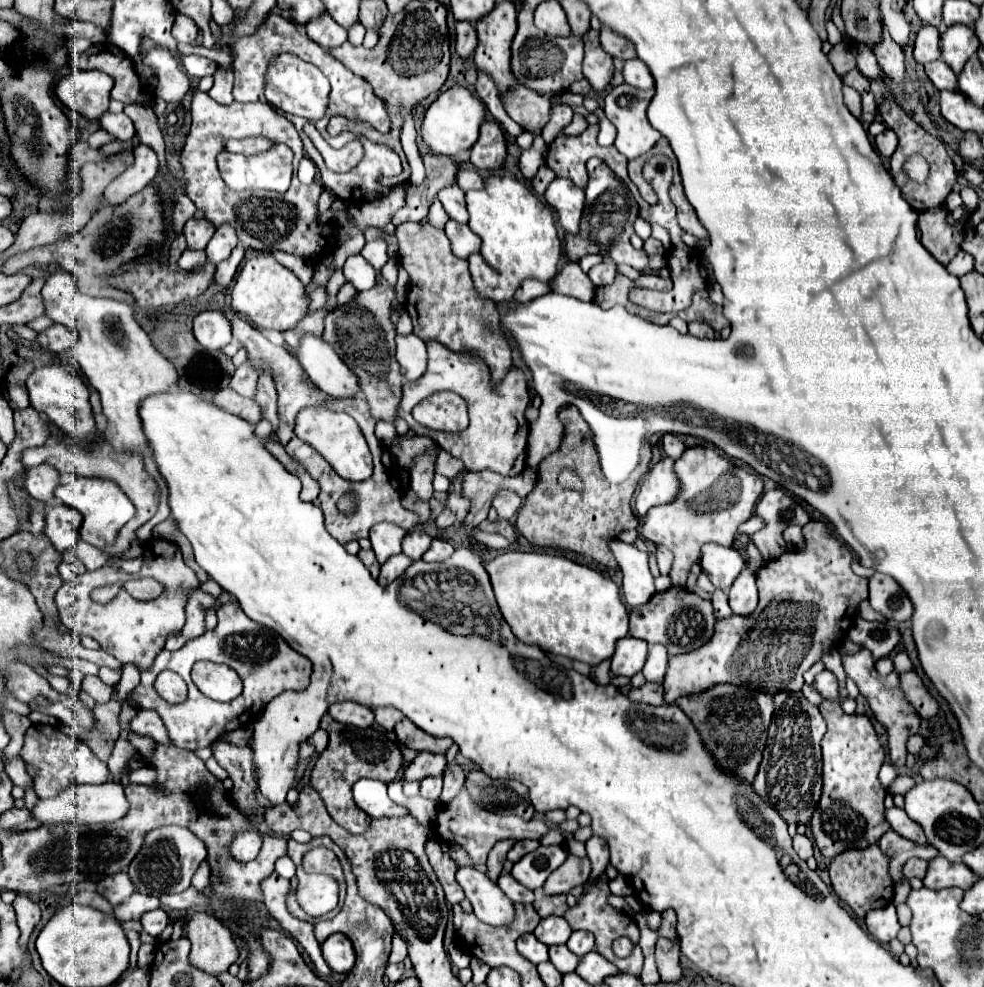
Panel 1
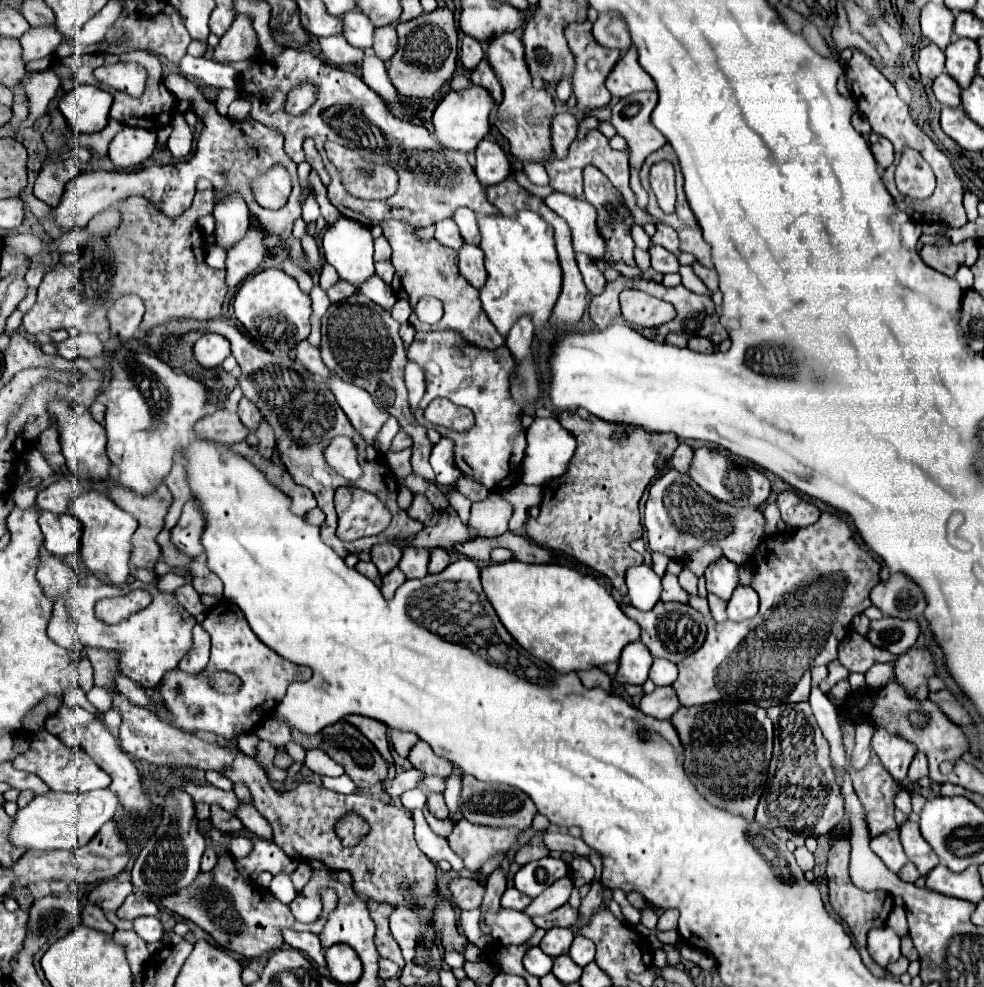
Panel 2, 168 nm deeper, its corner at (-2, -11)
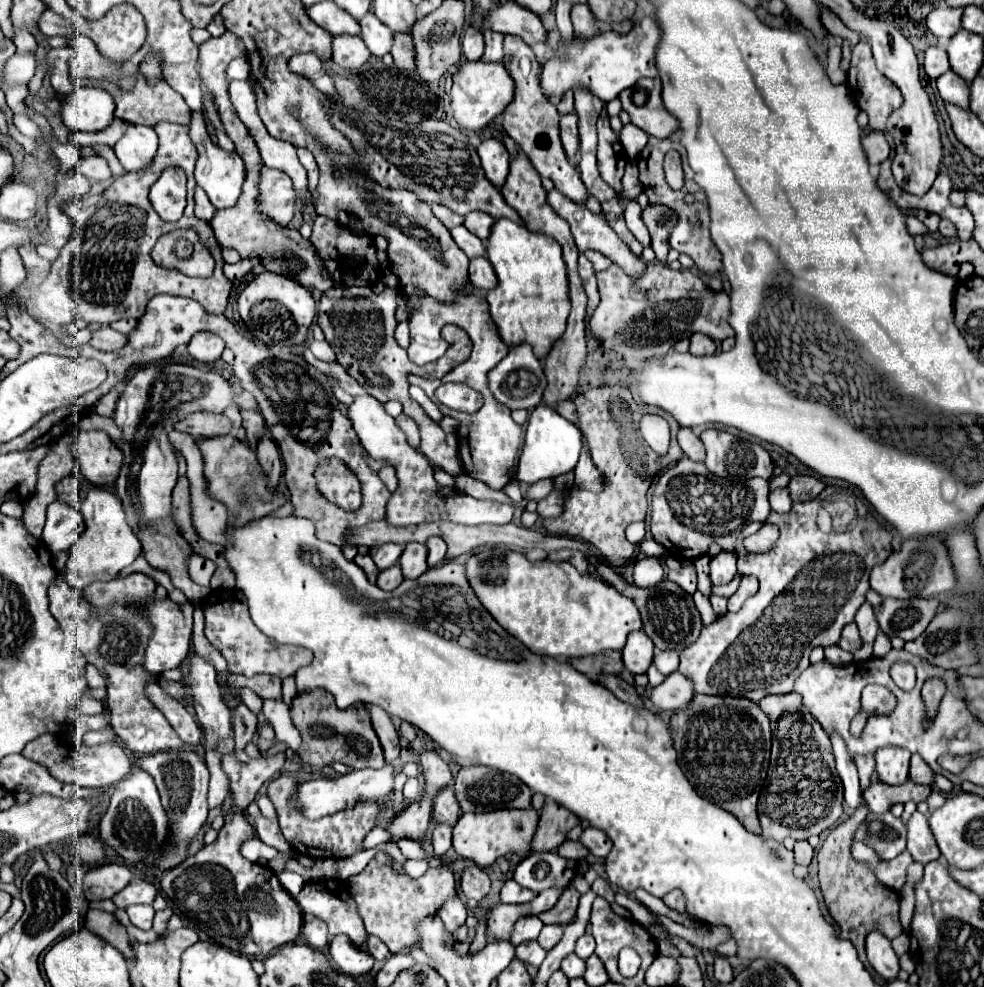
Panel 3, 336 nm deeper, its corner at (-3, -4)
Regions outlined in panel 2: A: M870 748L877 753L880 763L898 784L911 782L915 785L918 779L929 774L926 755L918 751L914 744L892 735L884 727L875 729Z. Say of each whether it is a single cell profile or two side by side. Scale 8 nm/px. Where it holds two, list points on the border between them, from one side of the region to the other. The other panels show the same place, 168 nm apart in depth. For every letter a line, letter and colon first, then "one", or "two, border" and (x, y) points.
A: two, border (917, 750), (908, 765), (907, 781)

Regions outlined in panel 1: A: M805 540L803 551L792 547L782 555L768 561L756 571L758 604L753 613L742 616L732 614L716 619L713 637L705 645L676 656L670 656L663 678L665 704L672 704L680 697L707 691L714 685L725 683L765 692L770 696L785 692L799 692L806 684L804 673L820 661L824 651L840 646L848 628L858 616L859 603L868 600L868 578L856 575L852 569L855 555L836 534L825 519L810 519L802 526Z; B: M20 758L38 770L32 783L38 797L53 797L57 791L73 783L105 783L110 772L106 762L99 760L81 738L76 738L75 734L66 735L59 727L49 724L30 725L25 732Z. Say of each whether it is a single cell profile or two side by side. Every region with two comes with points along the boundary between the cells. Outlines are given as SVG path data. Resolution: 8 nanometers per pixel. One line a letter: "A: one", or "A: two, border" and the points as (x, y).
A: one
B: one

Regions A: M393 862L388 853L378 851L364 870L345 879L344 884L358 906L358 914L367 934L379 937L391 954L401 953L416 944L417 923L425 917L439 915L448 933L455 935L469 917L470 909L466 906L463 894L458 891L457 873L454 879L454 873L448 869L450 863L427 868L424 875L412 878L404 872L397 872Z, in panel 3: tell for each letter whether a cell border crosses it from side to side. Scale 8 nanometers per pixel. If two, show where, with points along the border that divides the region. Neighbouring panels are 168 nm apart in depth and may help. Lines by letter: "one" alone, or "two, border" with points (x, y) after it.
A: two, border (458, 893), (452, 896), (437, 911), (437, 914)

